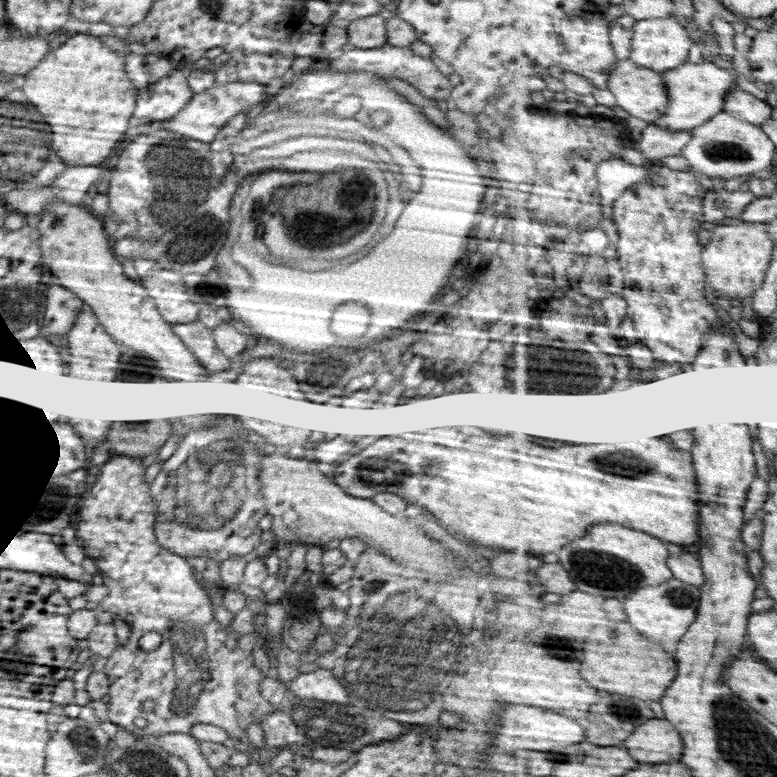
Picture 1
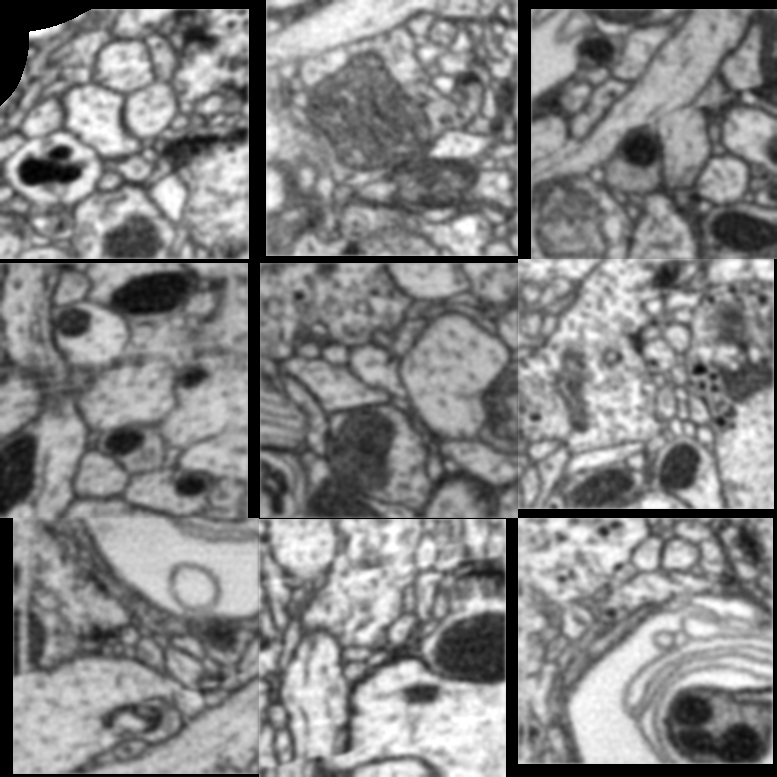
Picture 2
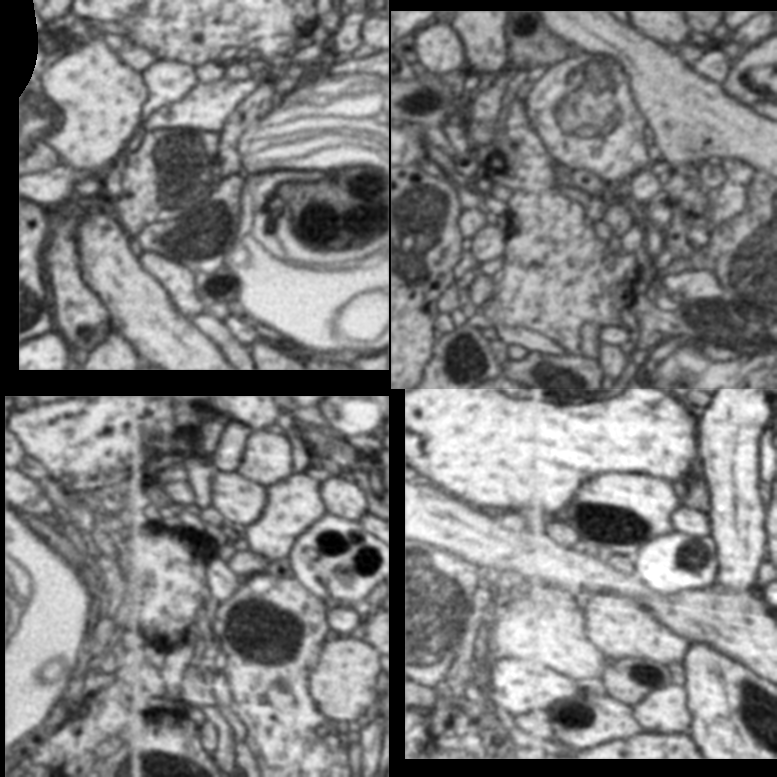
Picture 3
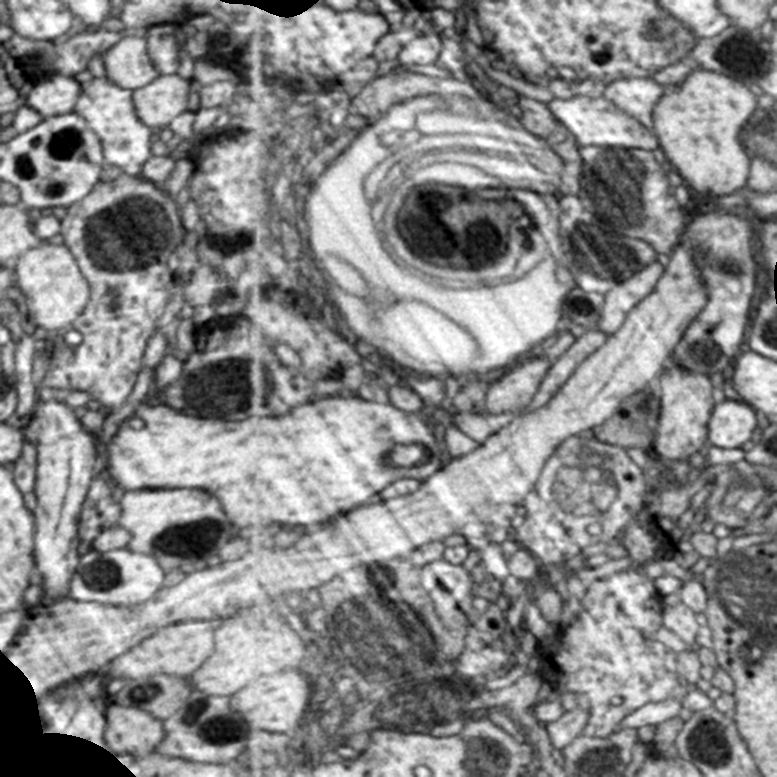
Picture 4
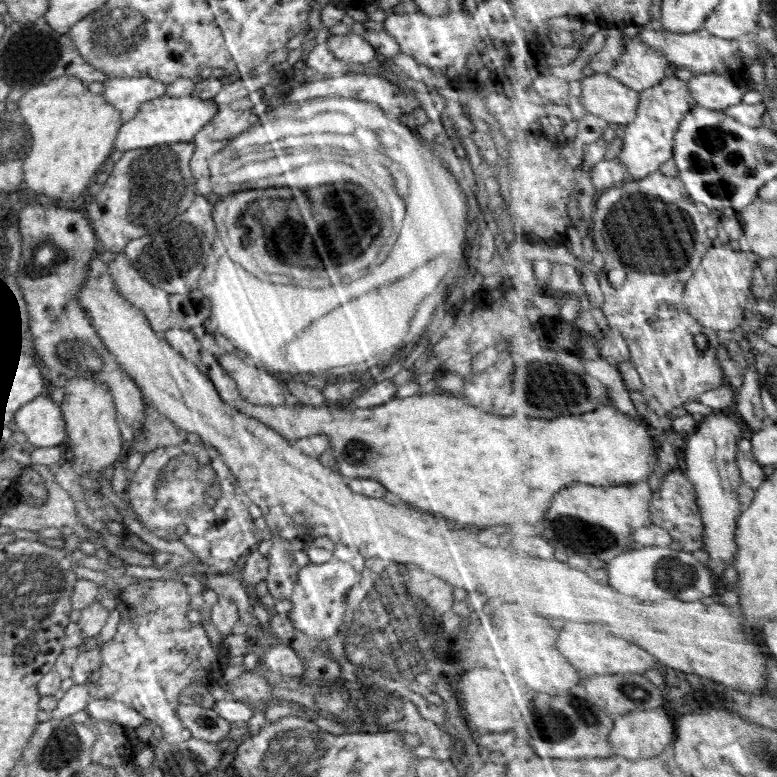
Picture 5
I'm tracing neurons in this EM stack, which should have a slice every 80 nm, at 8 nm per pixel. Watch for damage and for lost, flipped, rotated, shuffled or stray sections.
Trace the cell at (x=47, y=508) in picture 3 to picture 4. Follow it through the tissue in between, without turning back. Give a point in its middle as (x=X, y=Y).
(x=375, y=99)

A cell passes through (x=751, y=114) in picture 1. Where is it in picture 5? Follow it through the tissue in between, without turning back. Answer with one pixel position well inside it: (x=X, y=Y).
(x=714, y=91)

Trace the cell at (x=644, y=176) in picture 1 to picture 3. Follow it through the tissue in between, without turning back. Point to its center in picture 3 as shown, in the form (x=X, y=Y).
(x=226, y=584)

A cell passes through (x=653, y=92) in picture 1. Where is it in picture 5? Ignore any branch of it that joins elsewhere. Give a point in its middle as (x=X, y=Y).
(x=603, y=95)

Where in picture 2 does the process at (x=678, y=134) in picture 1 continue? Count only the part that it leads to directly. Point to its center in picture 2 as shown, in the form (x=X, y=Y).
(x=133, y=170)

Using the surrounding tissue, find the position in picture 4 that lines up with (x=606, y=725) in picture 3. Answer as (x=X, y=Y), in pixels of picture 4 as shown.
(x=186, y=744)

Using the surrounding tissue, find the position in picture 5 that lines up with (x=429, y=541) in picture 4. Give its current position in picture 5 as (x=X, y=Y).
(x=347, y=541)

